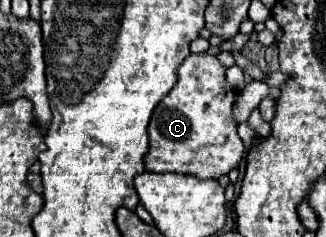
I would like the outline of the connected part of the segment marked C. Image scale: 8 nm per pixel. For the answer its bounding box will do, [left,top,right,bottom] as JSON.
[146,54,244,180]

